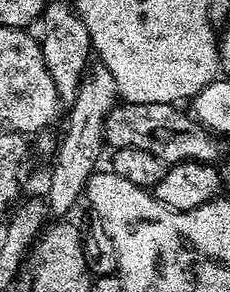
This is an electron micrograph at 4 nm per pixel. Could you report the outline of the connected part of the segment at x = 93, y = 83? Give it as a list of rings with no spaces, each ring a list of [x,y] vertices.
[[[100,62],[90,65],[81,77],[79,90],[73,105],[70,105],[69,120],[65,136],[57,152],[57,160],[49,178],[49,188],[45,197],[49,203],[49,213],[55,218],[65,218],[84,195],[85,184],[98,167],[101,148],[104,149],[105,119],[116,107],[119,97],[114,75]]]

